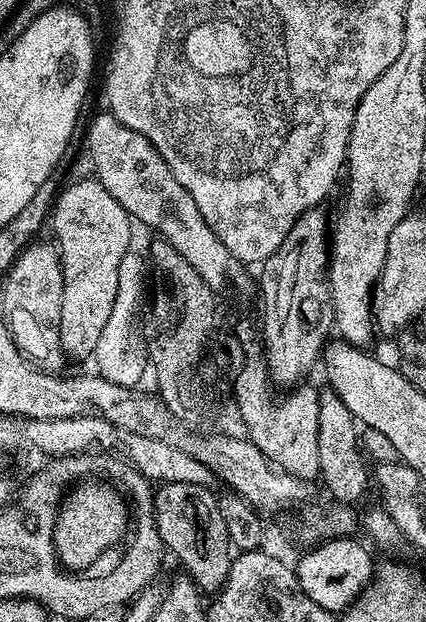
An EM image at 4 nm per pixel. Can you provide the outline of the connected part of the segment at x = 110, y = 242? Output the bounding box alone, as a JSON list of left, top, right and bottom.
[49,178,133,360]

